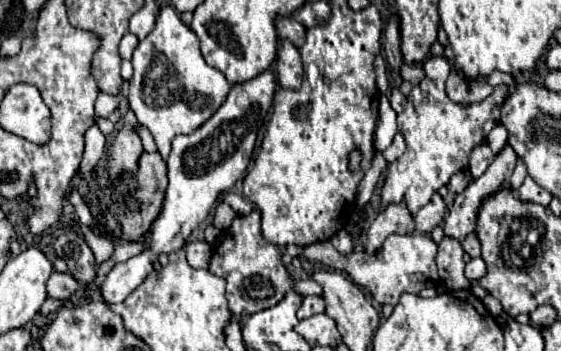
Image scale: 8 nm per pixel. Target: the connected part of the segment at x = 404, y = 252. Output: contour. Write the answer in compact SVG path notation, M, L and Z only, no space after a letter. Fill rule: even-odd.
M414 232L414 234L404 234L404 236L402 234L388 236L386 242L382 244L382 248L374 254L352 252L350 256L342 256L340 252L334 250L334 246L328 240L324 240L324 242L310 244L302 256L310 262L320 262L334 270L344 270L358 286L368 288L372 298L378 304L396 306L396 302L400 300L400 294L404 294L404 292L418 294L422 288L438 284L438 272L436 272L436 264L434 264L436 248L438 248L436 242L428 234Z

